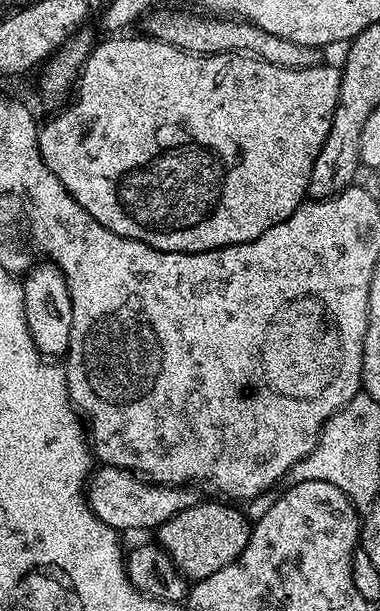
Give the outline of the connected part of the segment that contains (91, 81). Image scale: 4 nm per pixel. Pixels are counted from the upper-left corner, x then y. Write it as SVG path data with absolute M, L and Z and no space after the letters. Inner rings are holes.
M104 38L104 40L95 45L92 53L89 54L88 60L81 68L78 77L78 87L75 89L74 95L71 97L72 105L64 108L48 125L39 129L40 153L46 162L46 166L58 178L58 182L62 182L62 186L66 186L66 190L78 202L78 206L82 206L82 210L86 210L86 214L90 214L90 218L94 218L98 222L102 222L102 226L106 226L106 230L114 230L114 234L118 234L122 238L130 238L137 240L143 244L154 246L163 252L209 252L215 248L225 248L231 244L245 244L251 240L258 239L262 234L266 234L266 230L270 230L274 226L278 226L278 222L288 220L290 214L294 214L300 209L300 205L305 203L308 196L308 183L310 182L310 170L314 170L314 158L318 158L318 154L322 150L322 146L326 142L326 134L330 134L330 126L332 125L332 115L336 109L336 103L340 97L340 73L339 67L331 68L328 62L316 65L308 69L290 69L280 68L278 65L272 65L270 62L257 60L255 56L245 55L238 52L218 52L208 55L200 55L196 52L188 52L174 45L167 44L159 39L143 38L144 40L116 40L120 38Z

